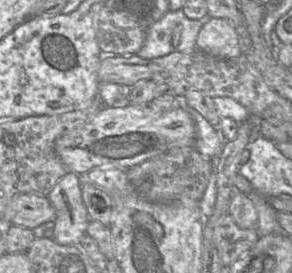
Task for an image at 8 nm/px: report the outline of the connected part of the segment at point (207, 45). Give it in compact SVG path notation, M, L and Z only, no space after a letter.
M208 17L198 33L196 48L216 58L232 59L241 55L241 38L228 20Z

